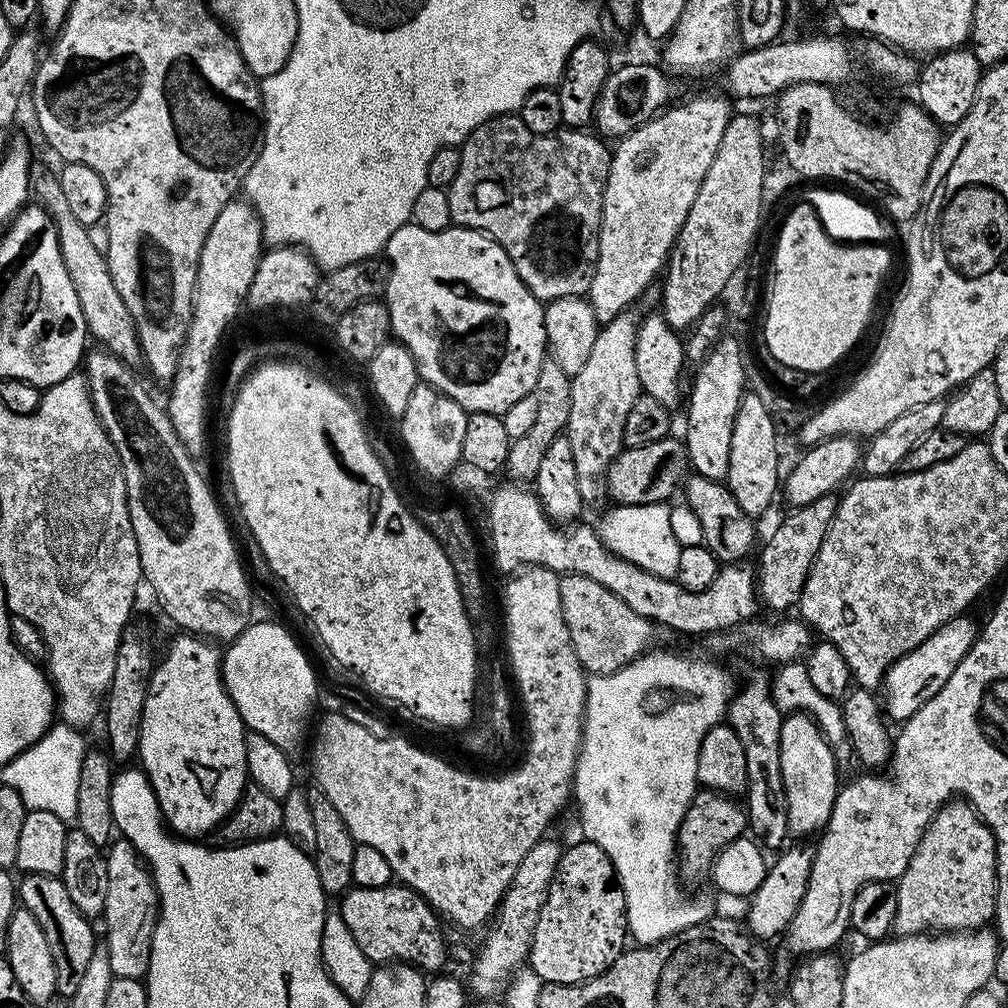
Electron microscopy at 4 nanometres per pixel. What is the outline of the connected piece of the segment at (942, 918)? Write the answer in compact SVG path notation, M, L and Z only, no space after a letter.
M953 798L936 811L935 818L928 824L928 829L922 834L906 870L895 881L896 897L898 906L892 919L892 926L896 936L919 936L921 934L939 934L942 932L967 932L969 930L980 930L984 924L993 919L996 915L996 839L989 828L984 825L984 819L972 809L972 805L963 798Z

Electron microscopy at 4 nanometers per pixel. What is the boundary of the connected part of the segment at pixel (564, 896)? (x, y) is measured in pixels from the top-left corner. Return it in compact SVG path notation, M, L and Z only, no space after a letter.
M581 839L580 844L576 844L573 848L565 847L563 849L563 856L557 864L556 873L553 876L552 885L549 886L549 894L542 906L541 916L538 918L537 929L534 930L532 948L529 950L527 963L530 965L532 972L538 974L538 978L544 984L583 984L584 981L594 978L598 974L602 974L611 964L620 957L620 953L625 951L626 943L629 939L629 931L627 924L627 904L624 892L620 888L617 880L615 866L597 844L593 844L590 840Z

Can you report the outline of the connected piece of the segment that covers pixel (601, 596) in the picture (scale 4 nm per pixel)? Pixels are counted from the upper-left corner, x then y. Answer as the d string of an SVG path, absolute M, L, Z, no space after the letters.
M580 573L561 575L560 593L562 618L566 618L570 642L574 642L574 654L578 654L578 662L585 673L605 676L617 672L653 647L653 622L636 614L626 602L601 583L594 582L593 578L584 577Z

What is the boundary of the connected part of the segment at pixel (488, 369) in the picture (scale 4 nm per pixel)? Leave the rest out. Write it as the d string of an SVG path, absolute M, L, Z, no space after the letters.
M409 222L390 234L387 256L390 267L382 299L390 314L390 332L410 350L423 383L454 398L469 414L489 412L503 416L514 402L533 395L548 346L544 304L518 278L514 262L510 262L498 242L474 228L450 226L441 232L431 232Z

